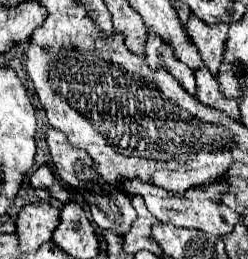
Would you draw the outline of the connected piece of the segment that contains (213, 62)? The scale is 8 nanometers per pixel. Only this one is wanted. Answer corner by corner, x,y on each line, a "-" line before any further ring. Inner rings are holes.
189,18
189,36
193,44
197,46
207,70
211,74
217,74
221,58
225,54
225,42
227,42
227,26
205,26
199,18

